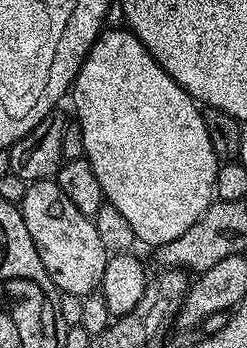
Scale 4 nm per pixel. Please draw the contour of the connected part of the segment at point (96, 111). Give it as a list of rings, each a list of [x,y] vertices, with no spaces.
[[[106,28],[97,38],[73,81],[71,98],[77,108],[75,121],[81,126],[85,157],[95,167],[106,202],[119,207],[142,246],[156,247],[179,239],[191,223],[209,210],[215,200],[219,158],[207,136],[202,106],[159,67],[136,35],[128,28],[120,28]]]

